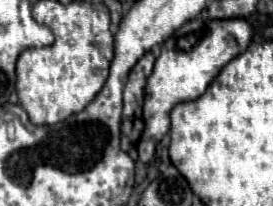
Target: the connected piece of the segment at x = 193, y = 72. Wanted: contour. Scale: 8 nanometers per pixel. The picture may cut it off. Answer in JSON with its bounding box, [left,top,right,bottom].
[137,19,251,163]

